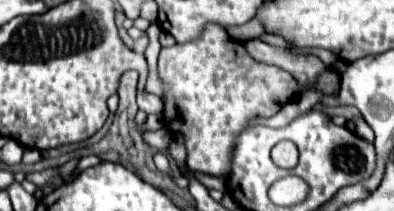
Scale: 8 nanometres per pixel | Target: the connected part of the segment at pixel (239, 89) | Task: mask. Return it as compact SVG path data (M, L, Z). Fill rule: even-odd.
M207 23L205 29L203 29L203 33L201 33L197 39L191 39L191 41L187 41L187 43L175 43L173 47L161 49L161 55L159 55L159 81L163 83L163 95L161 95L161 99L163 99L163 123L165 123L165 127L167 127L169 131L183 135L183 139L185 139L185 149L187 149L187 167L189 167L189 169L195 169L195 171L209 173L209 175L221 175L221 177L229 175L229 147L233 147L235 135L239 135L239 133L245 129L247 121L249 121L251 117L257 117L257 115L261 115L261 117L271 117L271 115L275 115L275 113L277 113L285 103L289 103L289 101L297 95L297 91L299 91L297 81L293 79L293 75L291 75L289 71L279 69L279 67L275 67L275 65L267 65L267 63L255 61L255 59L247 53L247 49L245 49L243 43L231 39L231 37L227 35L227 31L221 29L221 27L215 25L215 23L211 23L211 25Z

